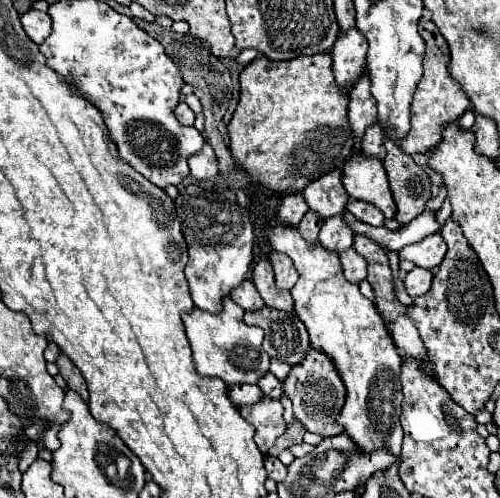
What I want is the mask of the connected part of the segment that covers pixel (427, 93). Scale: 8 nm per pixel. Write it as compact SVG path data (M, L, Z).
M422 20L418 24L418 30L426 42L426 52L424 52L424 60L422 60L424 76L418 82L413 94L412 106L410 106L410 130L406 137L398 142L399 147L406 154L428 154L430 150L434 150L442 138L444 126L458 120L470 108L470 98L464 94L462 86L448 72L450 50L448 50L448 42L440 34L438 26L430 20L428 22Z

